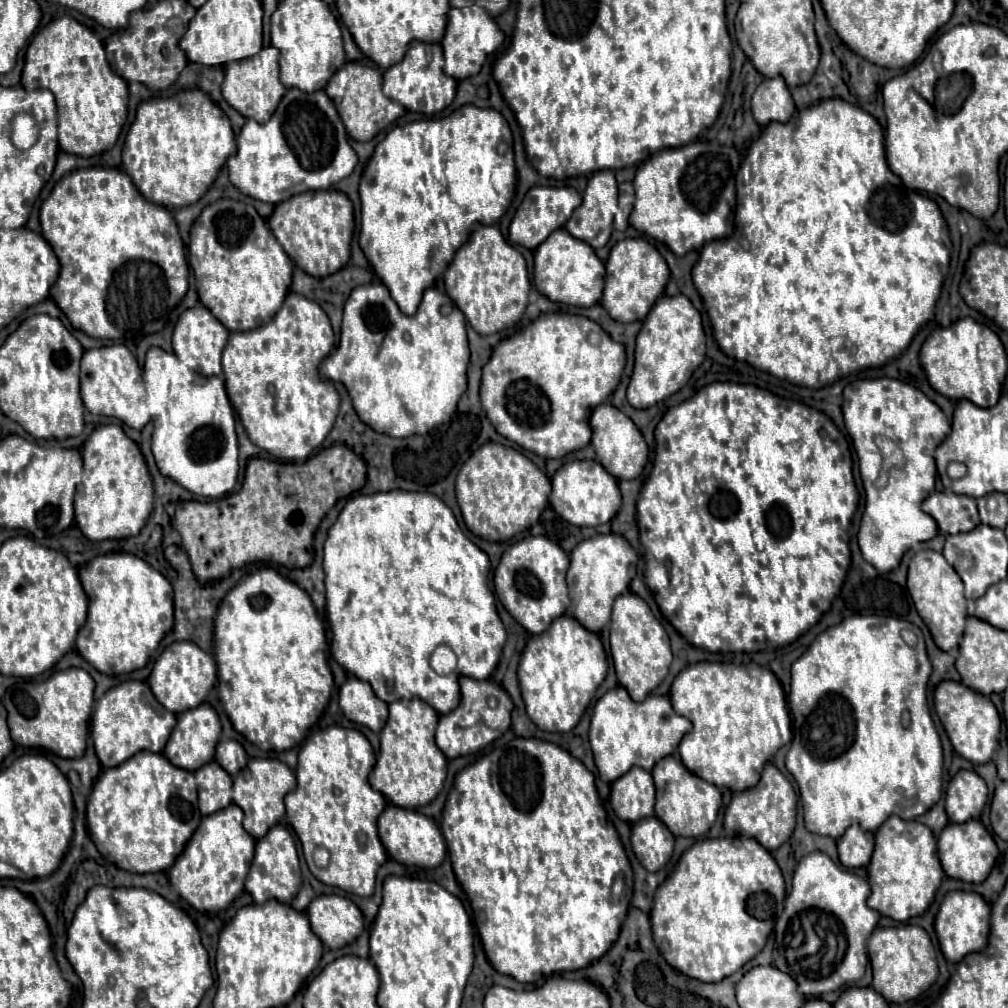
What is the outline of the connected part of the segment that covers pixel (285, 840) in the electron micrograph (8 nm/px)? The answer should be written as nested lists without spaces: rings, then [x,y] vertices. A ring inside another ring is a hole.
[[[274,825],[262,837],[262,843],[260,839],[256,841],[256,855],[254,855],[250,873],[246,877],[246,891],[254,897],[256,903],[262,903],[268,899],[290,903],[292,897],[298,893],[300,883],[302,883],[302,877],[300,877],[300,861],[298,861],[296,843],[286,827]]]

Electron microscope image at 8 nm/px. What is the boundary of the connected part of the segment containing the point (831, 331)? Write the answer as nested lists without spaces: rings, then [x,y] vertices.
[[[840,97],[822,99],[802,111],[798,111],[790,121],[772,121],[762,127],[758,139],[754,139],[746,151],[746,157],[738,169],[736,177],[736,213],[734,213],[734,233],[730,237],[708,241],[702,247],[700,259],[692,269],[692,279],[698,293],[704,299],[706,311],[712,319],[714,337],[720,349],[734,359],[746,361],[752,367],[766,371],[774,377],[786,379],[802,387],[824,387],[836,379],[850,375],[866,367],[884,365],[888,359],[900,355],[916,335],[916,331],[934,317],[934,305],[938,301],[944,275],[950,263],[950,235],[946,221],[930,197],[904,187],[898,175],[894,175],[886,163],[884,155],[884,131],[880,123],[860,107],[846,103]]]

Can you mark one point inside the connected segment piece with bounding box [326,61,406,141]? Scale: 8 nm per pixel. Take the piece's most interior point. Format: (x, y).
(356, 89)

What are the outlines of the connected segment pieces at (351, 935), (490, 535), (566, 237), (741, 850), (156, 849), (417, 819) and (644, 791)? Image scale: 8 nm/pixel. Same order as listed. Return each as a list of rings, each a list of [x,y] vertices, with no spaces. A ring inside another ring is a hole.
[[[320,895],[306,909],[308,921],[322,937],[322,943],[330,949],[350,945],[364,929],[364,917],[360,909],[340,895]]]
[[[486,443],[470,455],[456,477],[456,499],[468,529],[488,541],[506,541],[532,527],[544,511],[550,495],[550,479],[520,451]]]
[[[564,227],[552,231],[548,239],[534,251],[534,285],[550,301],[574,307],[592,307],[602,297],[604,275],[604,263],[598,259],[594,249],[584,241],[572,237]]]
[[[718,837],[698,841],[682,853],[672,875],[656,889],[650,911],[652,935],[660,953],[670,965],[674,965],[674,969],[692,979],[716,983],[736,973],[746,961],[762,951],[776,917],[782,913],[784,897],[786,887],[780,867],[770,851],[758,845],[752,837]]]
[[[140,751],[118,767],[102,769],[100,777],[94,783],[94,789],[86,807],[88,831],[92,841],[98,845],[98,851],[114,865],[132,873],[158,873],[166,871],[178,853],[182,853],[186,841],[192,837],[202,815],[198,813],[198,793],[194,773],[178,769],[162,753]]]
[[[388,805],[384,813],[378,817],[378,835],[386,851],[400,863],[404,865],[416,865],[416,867],[438,867],[444,857],[446,857],[446,841],[438,829],[438,825],[414,811],[414,809],[404,809],[398,805]]]
[[[632,767],[628,773],[612,783],[610,805],[624,821],[638,821],[638,817],[654,815],[654,781],[650,771]]]

